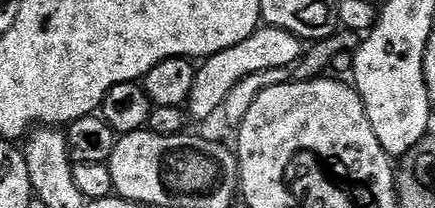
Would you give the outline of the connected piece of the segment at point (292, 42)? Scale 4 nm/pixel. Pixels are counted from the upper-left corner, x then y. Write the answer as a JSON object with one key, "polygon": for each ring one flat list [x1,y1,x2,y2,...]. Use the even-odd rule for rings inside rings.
{"polygon":[[268,25,258,26,239,45,231,45,231,49,223,49,210,55,195,70,195,81,191,85,191,93,187,104,187,115,190,120,209,119,224,108,227,97,239,81,251,77,255,73,268,71,284,71,301,62,301,56,307,50,306,44,295,33,287,33,287,29,279,29]]}

